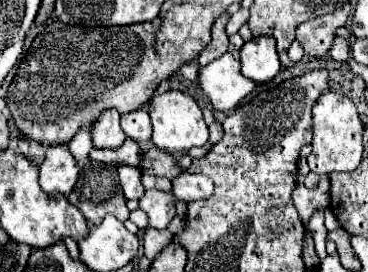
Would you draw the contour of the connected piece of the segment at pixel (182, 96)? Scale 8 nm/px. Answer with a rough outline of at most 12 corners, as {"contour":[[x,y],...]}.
{"contour":[[180,90],[154,94],[152,142],[188,152],[208,142],[196,100]]}

